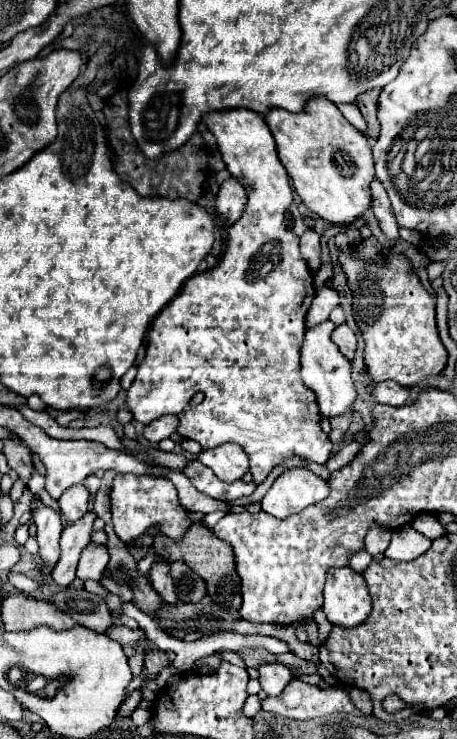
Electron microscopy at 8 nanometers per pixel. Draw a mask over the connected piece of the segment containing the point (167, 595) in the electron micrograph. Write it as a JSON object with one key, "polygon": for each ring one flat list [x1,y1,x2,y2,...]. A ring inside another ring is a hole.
{"polygon":[[153,562,149,578,151,578,153,588,161,594,161,598,167,604,175,604,177,602,177,596,173,592,173,580,169,576,169,564,157,564,157,562]]}

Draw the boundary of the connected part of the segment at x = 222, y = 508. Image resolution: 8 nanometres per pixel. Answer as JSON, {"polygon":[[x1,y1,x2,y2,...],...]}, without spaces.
{"polygon":[[173,470,167,474,167,478,175,484,177,492,179,492,179,500,181,504,185,504,185,508,189,512,199,512,199,514,211,514,211,512,229,512,233,510,233,506,229,502,221,502,215,498,209,498,207,494,199,492,189,478,185,478,181,472]]}

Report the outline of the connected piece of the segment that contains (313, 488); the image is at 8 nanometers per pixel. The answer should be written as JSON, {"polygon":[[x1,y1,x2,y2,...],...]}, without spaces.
{"polygon":[[289,468,273,482,261,500,261,508,275,518,289,518,307,506,321,502,327,494,327,482,309,468]]}

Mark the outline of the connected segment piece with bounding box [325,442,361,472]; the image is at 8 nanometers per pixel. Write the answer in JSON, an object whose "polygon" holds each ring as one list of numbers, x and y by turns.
{"polygon":[[347,442,347,444,343,446,343,450,339,450,339,452,335,452,335,454,329,456,329,460,327,460,327,464,325,464,327,470,329,470,329,472,335,472,335,470,343,468,347,462,351,462,351,460,355,458,355,454,359,452,359,448,361,448,359,442]]}

